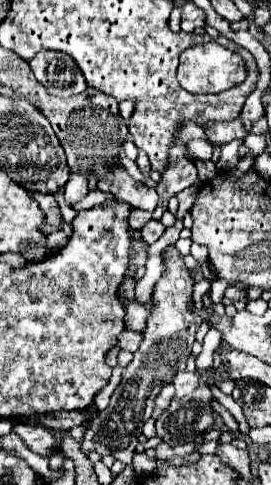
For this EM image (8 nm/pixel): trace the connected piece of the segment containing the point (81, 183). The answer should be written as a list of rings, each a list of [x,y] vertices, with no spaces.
[[[70,174],[70,180],[64,186],[64,200],[66,204],[76,204],[88,194],[88,180],[78,174]]]

